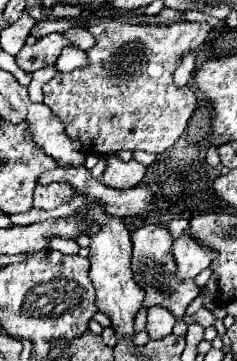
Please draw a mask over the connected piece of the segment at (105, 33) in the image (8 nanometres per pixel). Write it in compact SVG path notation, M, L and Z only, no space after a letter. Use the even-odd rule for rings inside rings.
M105 21L89 27L89 31L97 39L97 45L87 51L89 65L69 73L57 73L49 83L45 83L45 105L55 117L65 123L67 135L77 139L87 155L113 155L125 149L163 153L185 133L187 121L197 107L197 95L191 87L177 89L173 85L173 71L177 69L185 53L195 51L207 39L211 25L181 21L169 27L157 27Z

